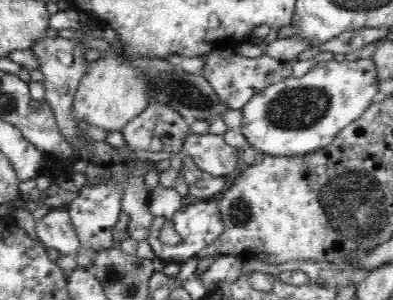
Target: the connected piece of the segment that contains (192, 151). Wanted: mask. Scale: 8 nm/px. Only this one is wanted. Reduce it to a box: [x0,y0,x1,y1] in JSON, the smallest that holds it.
[180,131,237,176]

